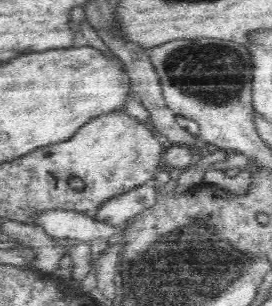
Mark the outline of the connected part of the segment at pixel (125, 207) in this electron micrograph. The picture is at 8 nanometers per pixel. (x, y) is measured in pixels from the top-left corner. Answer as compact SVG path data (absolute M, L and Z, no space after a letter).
M145 183L118 197L111 198L99 209L96 219L115 227L136 217L146 208L154 206L155 202L156 186L152 183Z

